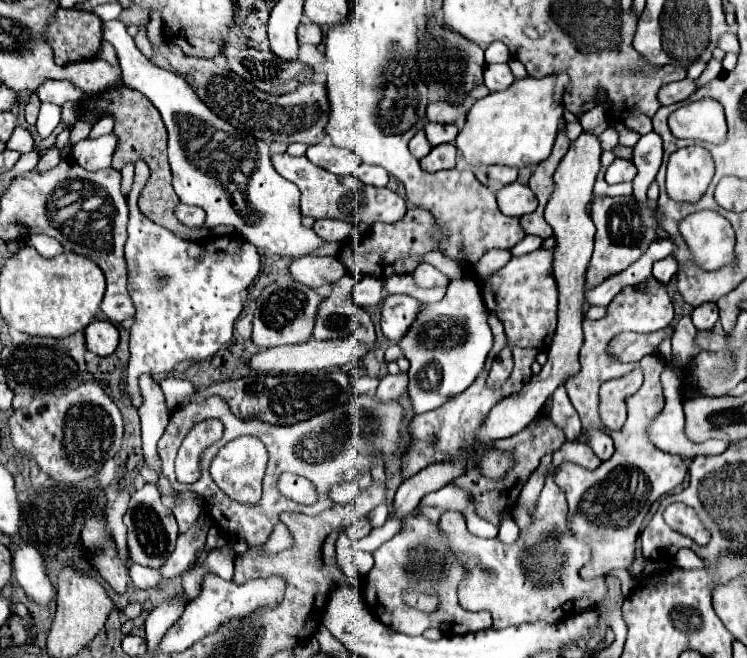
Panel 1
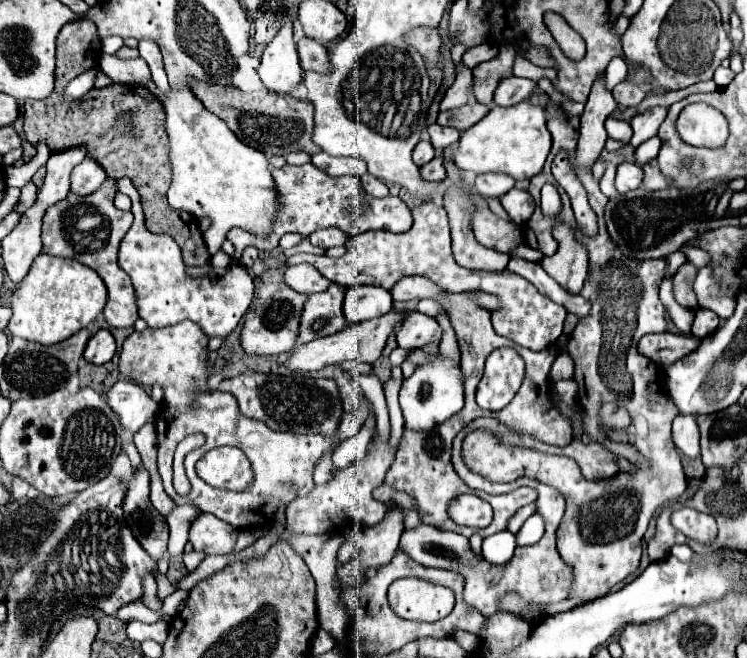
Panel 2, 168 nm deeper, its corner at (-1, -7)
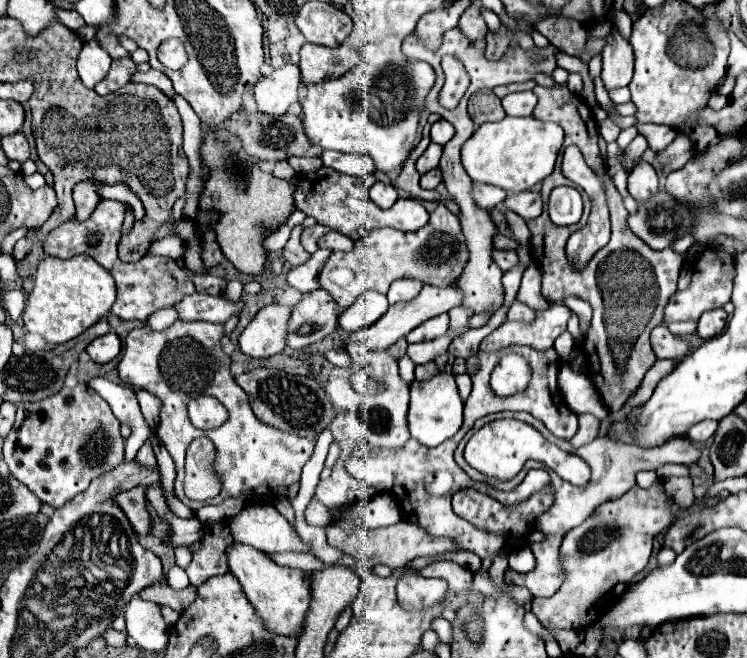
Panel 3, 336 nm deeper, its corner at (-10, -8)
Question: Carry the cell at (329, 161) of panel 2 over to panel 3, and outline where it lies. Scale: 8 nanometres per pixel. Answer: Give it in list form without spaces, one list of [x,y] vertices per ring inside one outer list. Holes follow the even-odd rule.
[[[326,150],[326,152],[322,152],[320,158],[322,158],[324,166],[350,174],[350,176],[368,176],[376,170],[374,162],[366,154],[344,154],[344,152]]]

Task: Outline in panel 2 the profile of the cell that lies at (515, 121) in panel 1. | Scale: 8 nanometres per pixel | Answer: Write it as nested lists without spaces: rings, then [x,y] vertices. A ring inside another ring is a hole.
[[[529,101],[511,107],[493,105],[479,123],[469,127],[461,135],[457,145],[459,147],[455,155],[455,165],[459,169],[473,173],[487,173],[475,179],[477,193],[481,193],[483,197],[501,197],[509,189],[513,189],[515,179],[517,181],[531,179],[543,169],[543,163],[551,151],[551,133],[547,131],[545,109]]]

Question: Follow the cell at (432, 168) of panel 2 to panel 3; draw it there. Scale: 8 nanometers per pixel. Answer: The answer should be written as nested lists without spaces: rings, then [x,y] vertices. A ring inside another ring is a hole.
[[[434,168],[434,170],[426,172],[426,174],[420,178],[420,186],[422,186],[424,190],[434,190],[440,182],[442,182],[442,172],[440,172],[440,168]]]

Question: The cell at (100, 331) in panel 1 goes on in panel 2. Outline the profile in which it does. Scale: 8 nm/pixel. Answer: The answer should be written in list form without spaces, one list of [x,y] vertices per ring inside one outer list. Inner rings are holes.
[[[107,329],[97,331],[89,339],[89,343],[85,347],[85,353],[83,353],[83,357],[89,363],[95,363],[95,365],[103,365],[103,363],[111,361],[113,355],[115,355],[115,339]]]

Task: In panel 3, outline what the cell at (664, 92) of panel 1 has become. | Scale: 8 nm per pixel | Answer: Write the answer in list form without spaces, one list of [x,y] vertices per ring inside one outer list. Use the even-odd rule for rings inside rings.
[[[638,134],[630,144],[628,144],[628,148],[624,150],[624,162],[622,162],[622,166],[626,168],[630,162],[636,162],[642,154],[644,154],[644,150],[648,148],[648,142],[646,142],[646,138],[642,136],[642,134]]]

